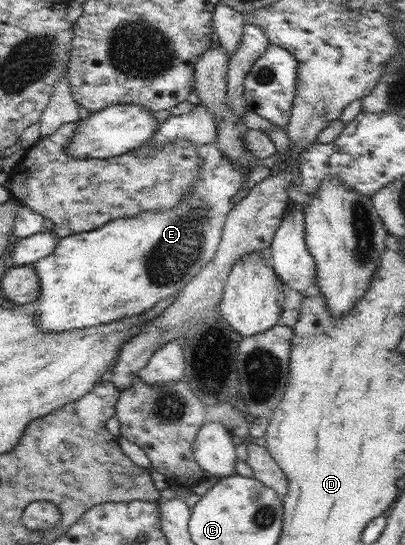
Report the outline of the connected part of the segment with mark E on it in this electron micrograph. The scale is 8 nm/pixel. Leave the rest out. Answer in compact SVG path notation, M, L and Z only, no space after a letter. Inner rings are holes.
M216 141L200 144L197 150L203 159L201 177L176 209L168 213L140 213L134 219L113 219L98 229L59 238L54 253L33 263L40 282L36 322L42 331L64 333L138 316L182 290L216 255L228 212L232 209L232 197L242 188L242 173L223 155Z

